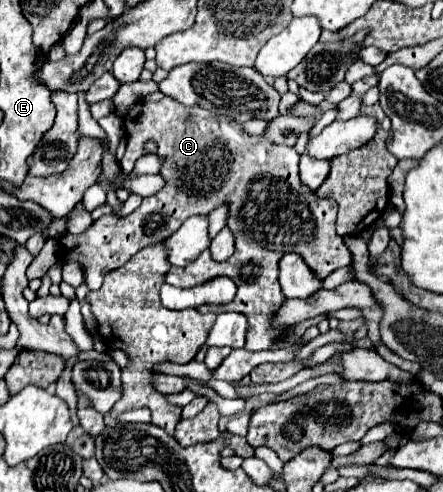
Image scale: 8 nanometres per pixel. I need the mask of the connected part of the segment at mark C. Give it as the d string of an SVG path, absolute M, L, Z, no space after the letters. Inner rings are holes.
M171 98L159 102L139 100L125 112L123 128L127 134L127 150L121 160L123 172L131 172L135 162L147 154L145 144L155 142L155 156L163 160L159 174L163 176L165 186L157 194L143 198L141 206L127 218L115 218L109 214L99 218L79 236L65 234L59 240L59 256L65 252L67 260L81 264L87 286L99 290L107 272L121 268L144 247L170 237L190 216L207 215L206 211L212 210L212 200L217 200L217 206L229 206L227 228L235 236L235 254L227 262L215 262L207 249L191 264L171 268L165 280L171 286L193 288L217 276L231 278L237 284L237 294L229 304L203 304L197 310L203 314L245 314L249 322L245 348L251 352L269 350L279 338L279 332L269 328L269 318L285 300L279 288L279 260L285 252L299 254L321 279L333 270L351 264L351 254L343 238L335 232L335 202L331 202L331 198L321 200L299 182L299 154L295 148L273 144L261 136L251 136L229 116L199 106L187 108ZM163 215L165 222L162 226L149 235L143 231L143 224L163 222Z

